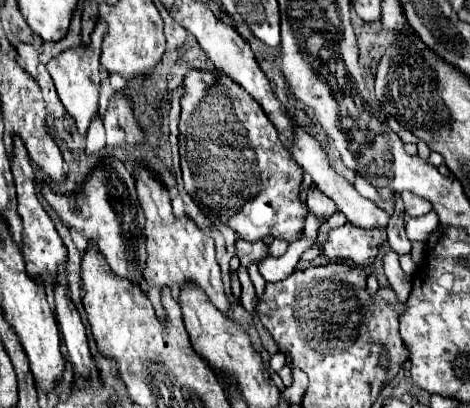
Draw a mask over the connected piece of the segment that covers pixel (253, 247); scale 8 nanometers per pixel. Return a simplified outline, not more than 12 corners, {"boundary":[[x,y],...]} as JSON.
{"boundary":[[237,240],[237,256],[243,266],[267,256],[263,242]]}

